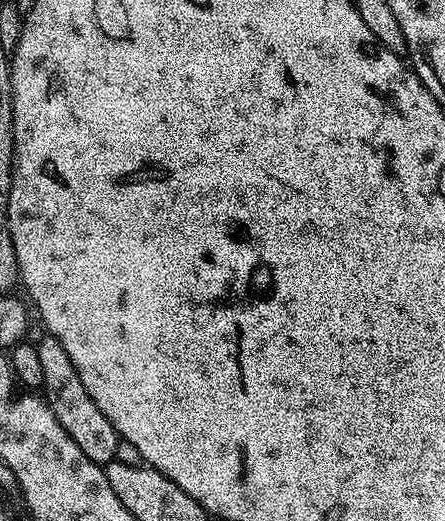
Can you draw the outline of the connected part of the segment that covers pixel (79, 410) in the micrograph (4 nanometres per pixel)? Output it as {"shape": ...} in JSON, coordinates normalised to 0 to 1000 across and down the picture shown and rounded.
{"shape":[[[94,643],[94,653],[81,655],[88,695],[97,701],[97,766],[108,775],[115,795],[133,802],[133,818],[160,833],[160,848],[204,879],[204,887],[222,893],[240,893],[263,881],[258,856],[267,843],[258,818],[240,810],[240,795],[204,772],[204,756],[196,756],[196,747],[187,733],[178,733],[178,718],[169,702],[160,702],[160,687],[151,687],[151,672],[121,645]]]}

